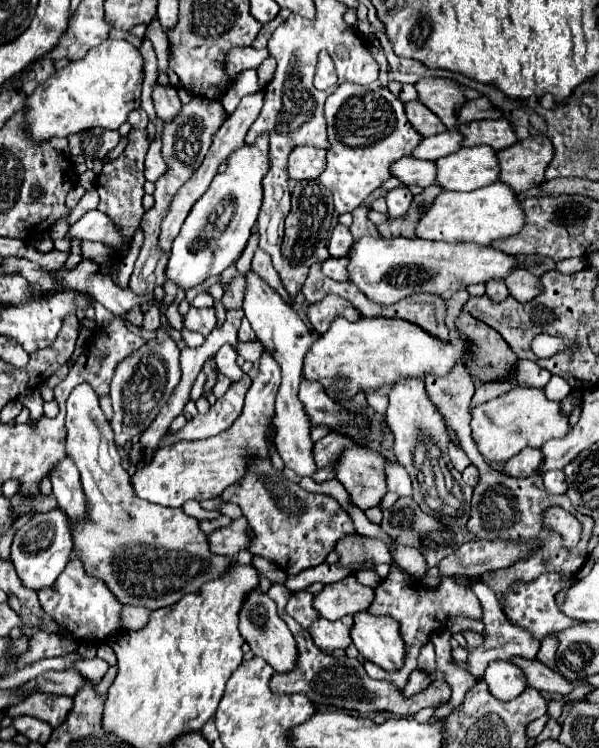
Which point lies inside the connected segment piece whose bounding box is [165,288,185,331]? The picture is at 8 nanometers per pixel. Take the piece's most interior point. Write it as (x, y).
(172, 314)

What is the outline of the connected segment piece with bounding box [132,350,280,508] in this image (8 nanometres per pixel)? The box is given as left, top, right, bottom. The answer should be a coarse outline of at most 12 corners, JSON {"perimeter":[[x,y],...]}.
{"perimeter":[[266,350],[240,418],[156,452],[132,486],[180,508],[218,498],[274,448],[280,366]]}

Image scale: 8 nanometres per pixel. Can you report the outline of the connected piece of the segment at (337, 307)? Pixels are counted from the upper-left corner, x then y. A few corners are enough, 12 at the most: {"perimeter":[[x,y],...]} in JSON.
{"perimeter":[[328,296],[308,308],[320,334],[336,318],[360,320],[360,312],[342,298]]}

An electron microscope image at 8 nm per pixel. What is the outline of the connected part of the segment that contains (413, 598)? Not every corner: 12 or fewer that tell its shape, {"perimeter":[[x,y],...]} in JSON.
{"perimeter":[[394,560],[368,612],[400,622],[408,664],[370,678],[398,690],[420,648],[448,618],[482,620],[482,604],[454,576],[430,592]]}

